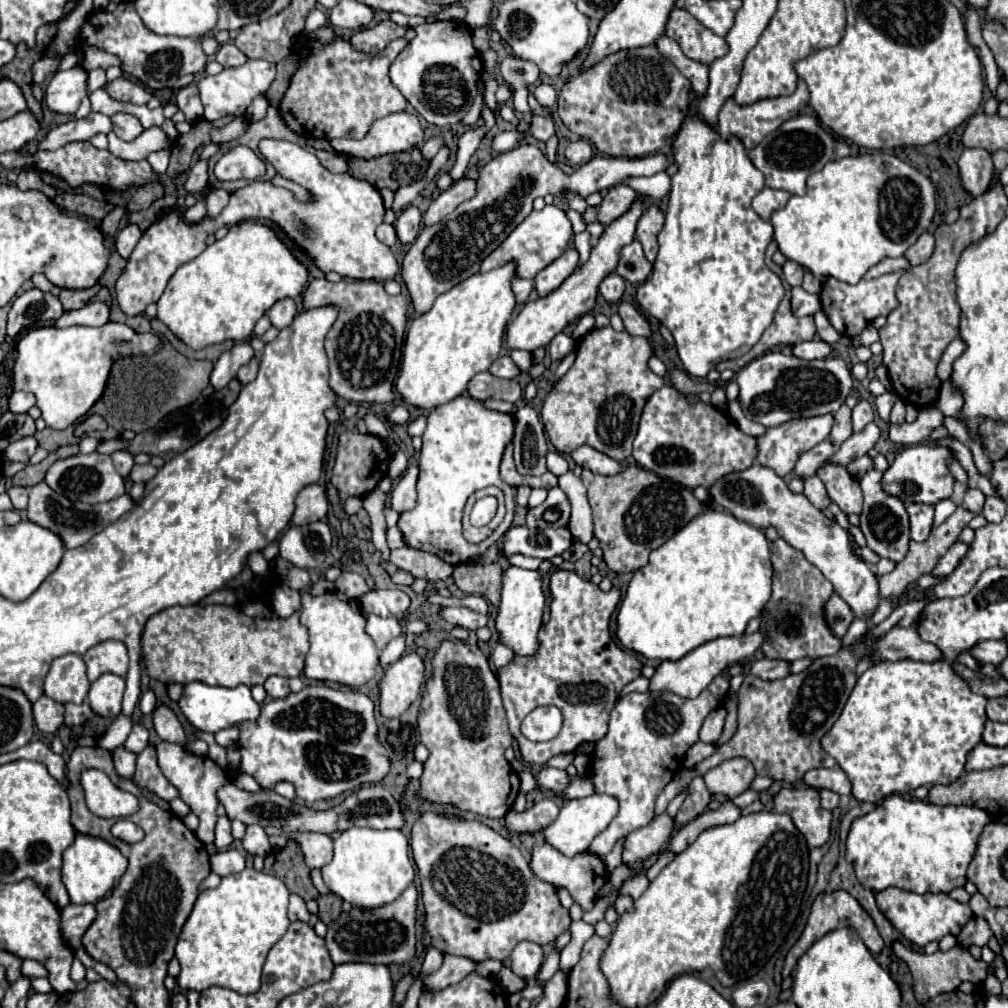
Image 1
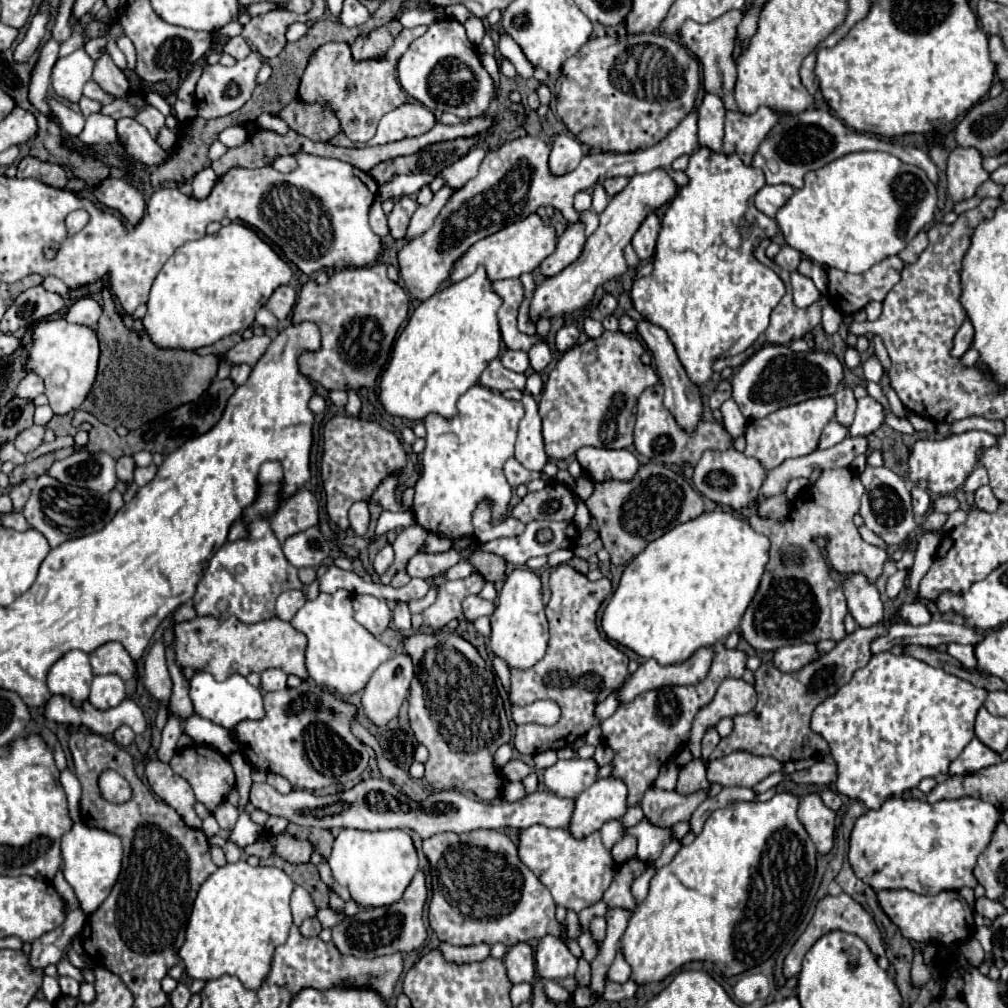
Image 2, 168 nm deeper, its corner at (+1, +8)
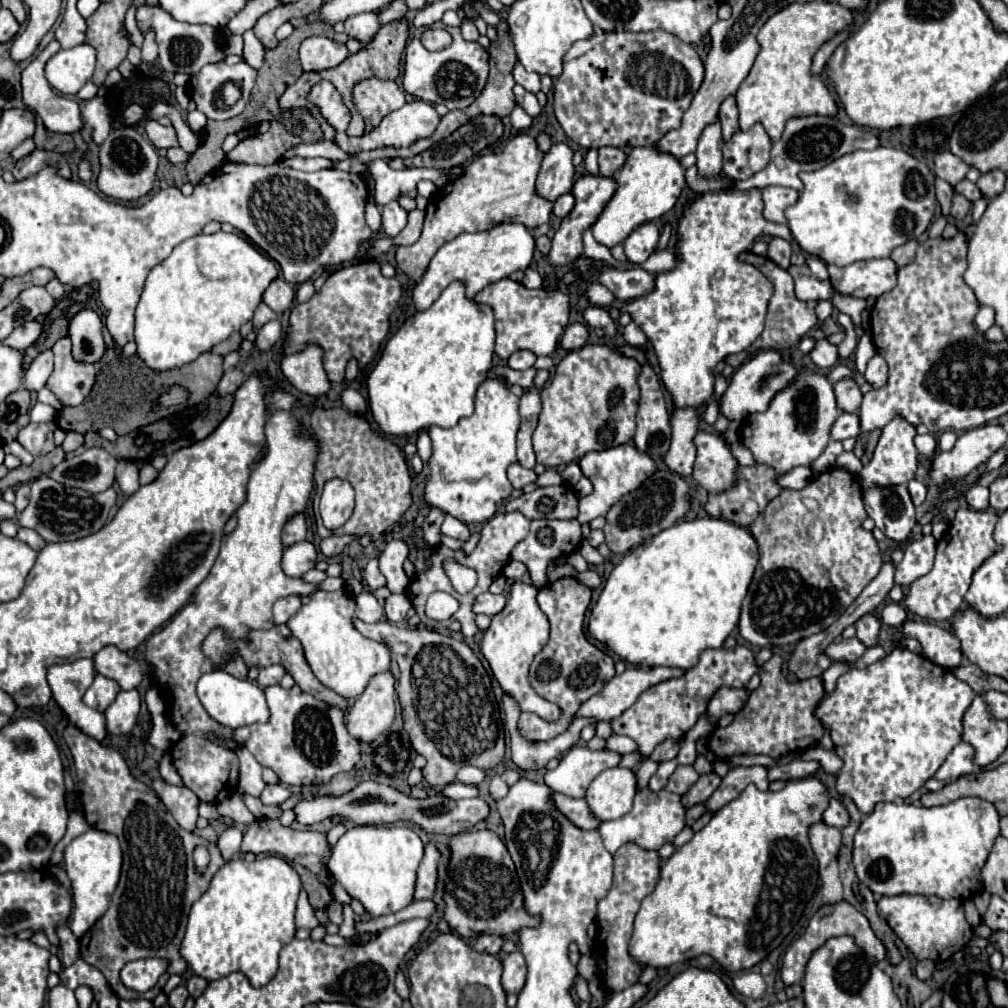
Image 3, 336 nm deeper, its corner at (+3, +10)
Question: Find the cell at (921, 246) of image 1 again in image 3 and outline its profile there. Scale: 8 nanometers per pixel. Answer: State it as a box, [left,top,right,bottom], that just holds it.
[891,241,919,267]

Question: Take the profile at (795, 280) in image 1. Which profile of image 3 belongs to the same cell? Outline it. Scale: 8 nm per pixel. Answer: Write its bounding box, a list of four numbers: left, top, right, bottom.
[767,237,791,269]

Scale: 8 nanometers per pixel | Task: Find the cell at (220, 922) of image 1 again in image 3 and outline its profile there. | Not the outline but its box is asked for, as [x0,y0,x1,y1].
[181,855,301,987]

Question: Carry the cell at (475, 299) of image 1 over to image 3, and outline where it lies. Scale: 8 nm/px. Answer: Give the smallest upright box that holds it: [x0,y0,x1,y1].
[367,283,495,435]

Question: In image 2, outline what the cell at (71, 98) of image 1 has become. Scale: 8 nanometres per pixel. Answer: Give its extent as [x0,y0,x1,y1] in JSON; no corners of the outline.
[51,49,95,103]

